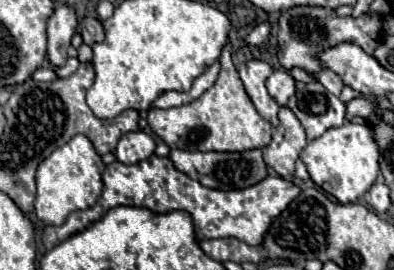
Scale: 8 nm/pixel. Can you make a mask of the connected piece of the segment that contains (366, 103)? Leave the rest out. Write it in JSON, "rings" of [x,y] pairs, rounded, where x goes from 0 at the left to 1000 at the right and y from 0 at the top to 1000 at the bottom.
{"rings":[[[926,359],[891,367],[891,374],[881,381],[881,426],[876,426],[876,441],[881,441],[881,448],[891,448],[891,441],[901,441],[901,433],[931,441],[931,433],[947,419],[947,404],[952,404],[947,374],[937,374],[937,367],[926,367]]]}

